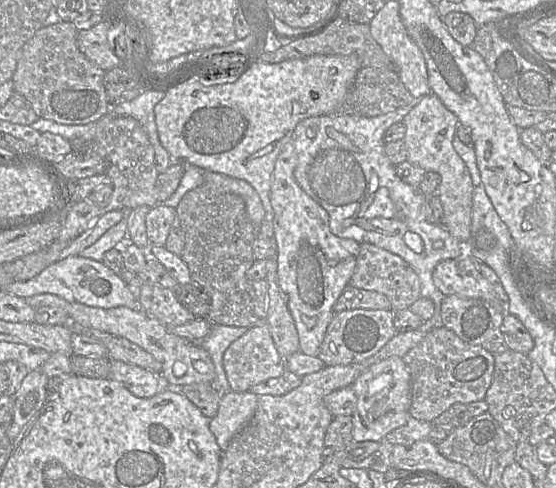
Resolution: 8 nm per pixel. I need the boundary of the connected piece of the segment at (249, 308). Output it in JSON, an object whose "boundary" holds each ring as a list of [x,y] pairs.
{"boundary":[[[203,184],[184,194],[176,208],[176,213],[185,234],[185,246],[181,258],[189,268],[192,282],[202,287],[211,299],[207,319],[213,324],[248,329],[267,324],[267,312],[260,305],[252,282],[246,276],[255,262],[253,244],[258,237],[259,228],[251,222],[242,197],[208,189]]]}

